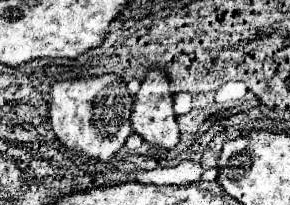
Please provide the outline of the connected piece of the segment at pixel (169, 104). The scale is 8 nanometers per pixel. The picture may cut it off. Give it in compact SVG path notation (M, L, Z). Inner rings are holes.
M149 70L137 96L133 102L133 112L131 112L131 126L133 130L151 146L171 150L179 144L179 128L173 112L173 94L169 90L169 80L167 74L161 70Z

